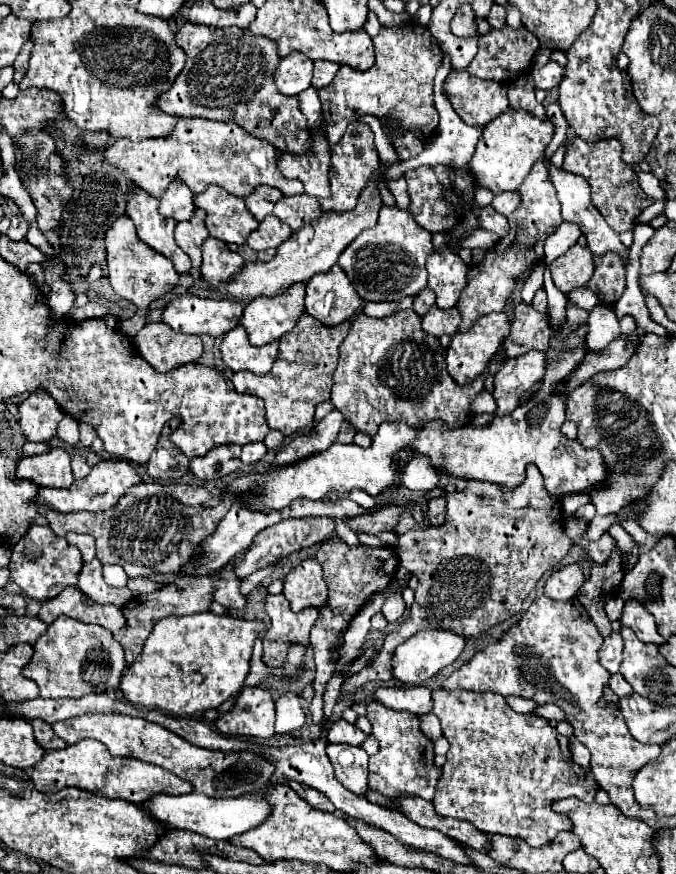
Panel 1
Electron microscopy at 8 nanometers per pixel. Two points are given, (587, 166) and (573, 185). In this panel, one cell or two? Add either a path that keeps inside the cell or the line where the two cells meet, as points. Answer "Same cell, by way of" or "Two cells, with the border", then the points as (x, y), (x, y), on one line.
Two cells, with the border (562, 167), (568, 172), (579, 174), (588, 180), (588, 184), (591, 186), (591, 199), (594, 206), (598, 208), (608, 226), (619, 235)

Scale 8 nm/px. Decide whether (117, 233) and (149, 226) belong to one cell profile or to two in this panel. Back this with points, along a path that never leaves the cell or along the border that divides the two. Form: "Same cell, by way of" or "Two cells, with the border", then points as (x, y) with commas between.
Two cells, with the border (125, 215), (132, 219), (140, 240), (148, 244), (150, 248), (154, 248), (156, 252), (169, 258), (176, 272), (179, 272), (179, 275)

